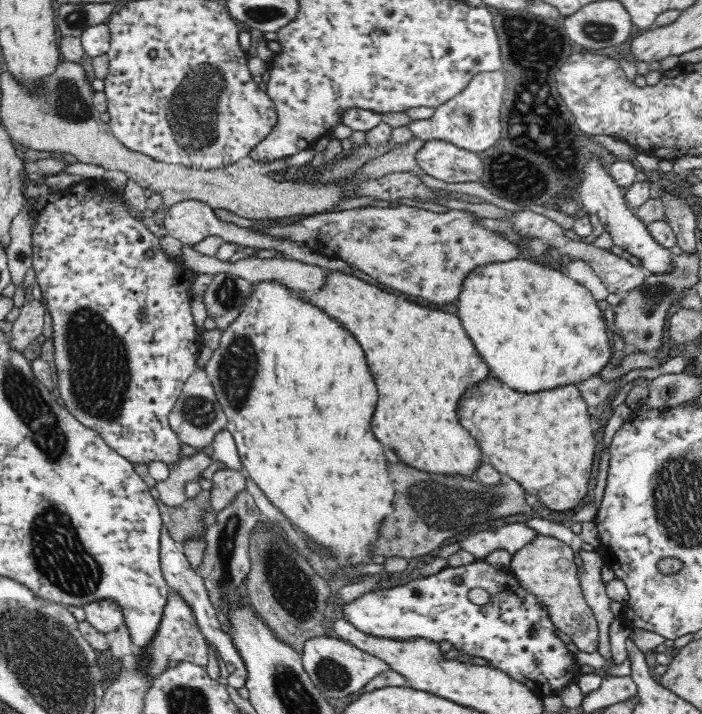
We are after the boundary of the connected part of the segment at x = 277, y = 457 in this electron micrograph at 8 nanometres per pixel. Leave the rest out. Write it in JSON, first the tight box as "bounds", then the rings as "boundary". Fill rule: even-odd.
{"bounds":[204,280,394,566],"boundary":[[[268,280],[253,284],[249,297],[244,300],[240,314],[221,330],[219,343],[220,346],[214,350],[212,358],[204,369],[210,383],[212,383],[214,395],[227,416],[226,428],[235,438],[245,474],[256,482],[268,500],[276,508],[279,508],[300,532],[306,534],[310,540],[326,546],[335,556],[337,566],[354,566],[360,562],[370,563],[373,557],[370,550],[372,550],[374,540],[378,538],[378,526],[384,516],[394,512],[392,508],[394,488],[388,482],[388,462],[384,458],[384,448],[376,440],[376,436],[372,434],[372,428],[370,428],[372,426],[370,420],[376,410],[378,394],[376,394],[376,386],[374,386],[374,380],[368,370],[364,350],[360,348],[360,344],[352,338],[350,332],[346,332],[342,328],[342,324],[338,324],[338,321],[327,312],[314,306],[308,300],[306,301],[302,295],[294,294],[292,289],[288,289],[288,285]]]}

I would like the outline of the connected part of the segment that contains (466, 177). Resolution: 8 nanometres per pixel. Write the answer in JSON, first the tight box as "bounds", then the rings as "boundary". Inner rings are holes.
{"bounds":[416,141,484,182],"boundary":[[[423,141],[422,148],[416,152],[417,170],[444,182],[478,182],[482,178],[484,166],[479,154],[458,148],[446,141]]]}

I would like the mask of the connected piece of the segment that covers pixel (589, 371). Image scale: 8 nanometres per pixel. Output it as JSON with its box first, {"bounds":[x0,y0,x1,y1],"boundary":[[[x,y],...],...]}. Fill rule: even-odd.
{"bounds":[456,260,613,393],"boundary":[[[510,260],[504,262],[498,262],[498,264],[488,264],[484,268],[476,268],[464,282],[464,288],[459,295],[456,302],[458,306],[457,316],[460,318],[465,331],[468,336],[472,338],[474,346],[478,348],[482,360],[488,364],[490,372],[494,378],[498,378],[518,390],[522,393],[535,393],[542,392],[542,390],[548,390],[548,388],[560,388],[560,386],[576,385],[579,382],[589,379],[591,376],[598,375],[602,369],[610,362],[613,356],[611,352],[611,345],[608,340],[608,329],[604,319],[604,312],[598,307],[597,300],[582,284],[575,282],[572,278],[569,278],[566,273],[559,272],[558,269],[552,269],[544,265],[536,264],[528,260]]]}

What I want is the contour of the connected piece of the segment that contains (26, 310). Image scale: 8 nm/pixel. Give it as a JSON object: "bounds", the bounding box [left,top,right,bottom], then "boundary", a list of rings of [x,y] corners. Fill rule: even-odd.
{"bounds":[10,298,47,352],"boundary":[[[45,298],[32,299],[20,307],[19,317],[13,322],[10,347],[22,352],[34,340],[42,339],[42,326],[47,312]]]}

